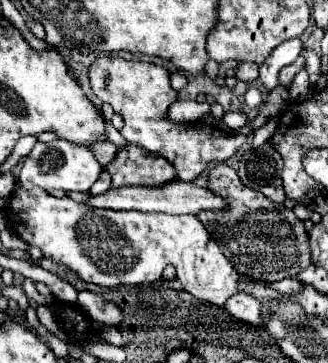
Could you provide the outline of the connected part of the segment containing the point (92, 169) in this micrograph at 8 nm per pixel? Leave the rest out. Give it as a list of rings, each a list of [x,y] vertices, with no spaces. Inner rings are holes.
[[[53,140],[53,142],[37,142],[31,154],[25,158],[23,168],[18,176],[18,182],[23,184],[23,188],[30,190],[38,186],[43,190],[77,190],[77,192],[89,192],[93,182],[101,174],[101,164],[95,160],[93,152],[85,144],[73,144],[67,140]]]

